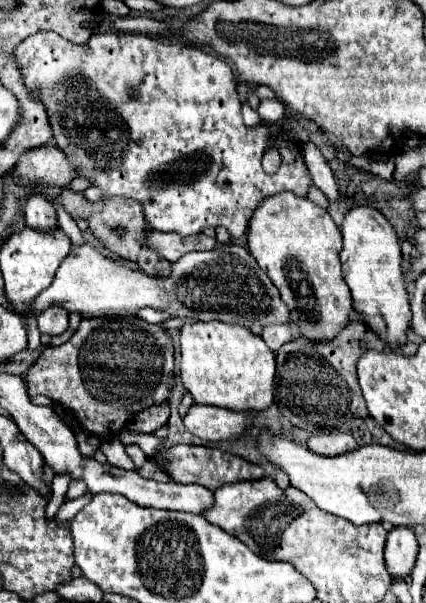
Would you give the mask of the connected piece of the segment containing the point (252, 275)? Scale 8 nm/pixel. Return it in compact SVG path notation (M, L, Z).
M83 244L67 254L55 280L35 298L31 310L41 312L51 304L91 317L136 315L141 308L153 308L171 314L171 318L219 320L247 328L253 324L261 324L263 328L271 324L291 324L291 312L267 272L255 264L247 248L237 244L185 254L171 264L169 276L147 276L143 270L131 268L119 258L103 256L91 244Z

